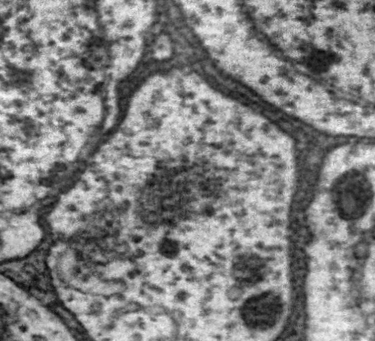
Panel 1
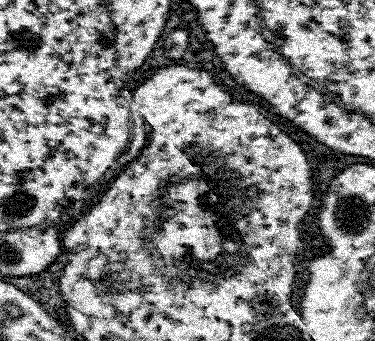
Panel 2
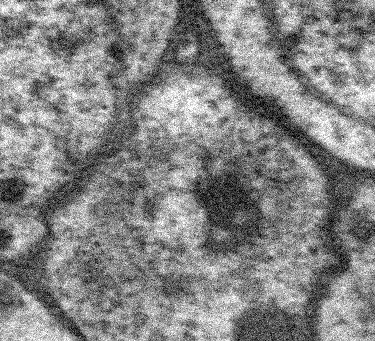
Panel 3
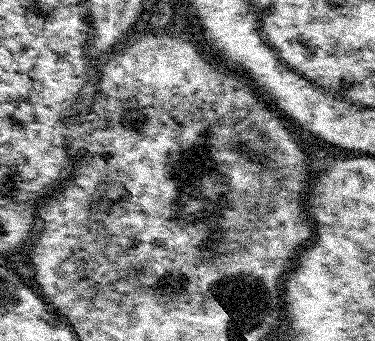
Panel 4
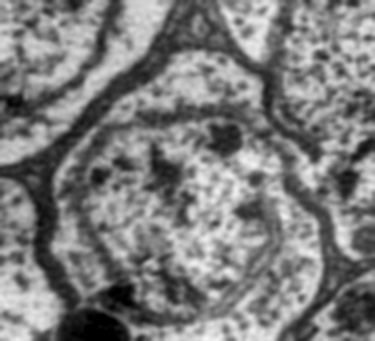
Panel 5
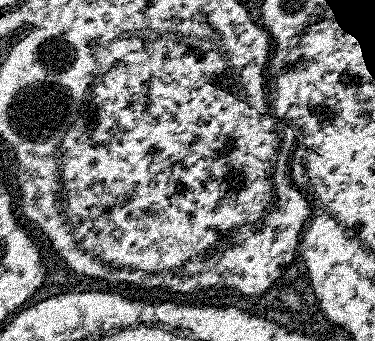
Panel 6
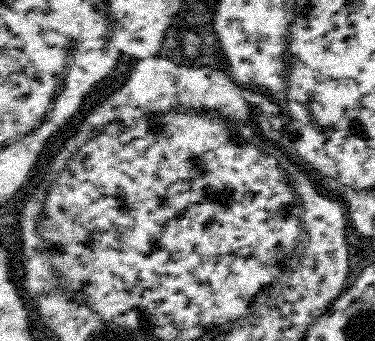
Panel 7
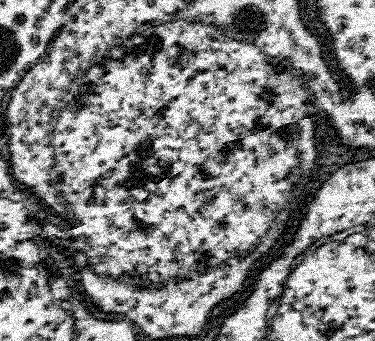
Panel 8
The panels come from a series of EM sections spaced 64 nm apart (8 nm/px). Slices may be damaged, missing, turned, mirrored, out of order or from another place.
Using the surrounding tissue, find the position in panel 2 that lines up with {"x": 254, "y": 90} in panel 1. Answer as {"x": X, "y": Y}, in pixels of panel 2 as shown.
{"x": 262, "y": 101}

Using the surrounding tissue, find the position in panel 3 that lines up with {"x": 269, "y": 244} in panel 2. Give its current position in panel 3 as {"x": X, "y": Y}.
{"x": 280, "y": 257}

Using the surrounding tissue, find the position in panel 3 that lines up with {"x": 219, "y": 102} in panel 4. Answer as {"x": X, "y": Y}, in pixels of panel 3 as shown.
{"x": 247, "y": 130}

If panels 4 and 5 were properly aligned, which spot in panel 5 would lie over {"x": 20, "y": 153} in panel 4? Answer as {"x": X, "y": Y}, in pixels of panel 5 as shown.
{"x": 336, "y": 167}

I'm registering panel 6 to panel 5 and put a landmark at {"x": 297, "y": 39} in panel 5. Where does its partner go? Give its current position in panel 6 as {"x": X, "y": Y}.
{"x": 353, "y": 218}

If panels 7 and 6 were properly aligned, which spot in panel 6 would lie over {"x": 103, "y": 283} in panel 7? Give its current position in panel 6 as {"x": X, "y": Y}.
{"x": 79, "y": 166}

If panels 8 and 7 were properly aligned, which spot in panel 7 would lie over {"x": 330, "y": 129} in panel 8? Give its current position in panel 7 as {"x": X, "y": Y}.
{"x": 0, "y": 251}

